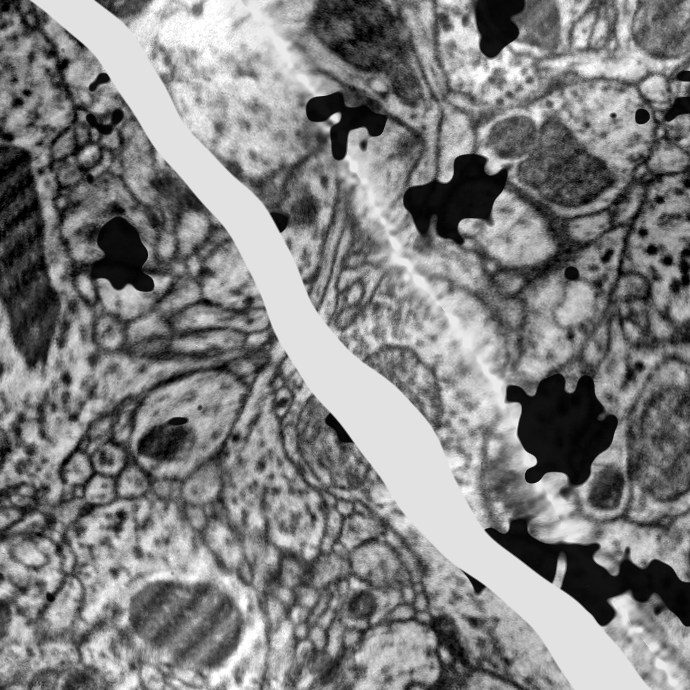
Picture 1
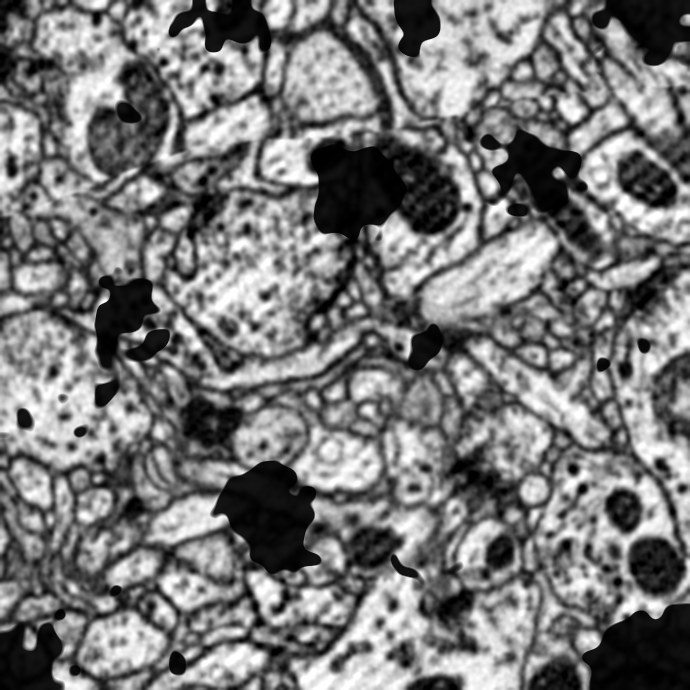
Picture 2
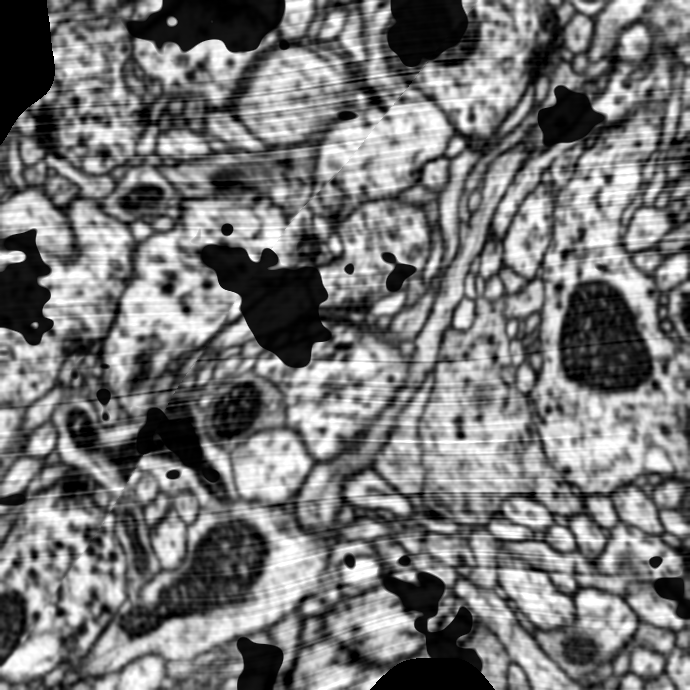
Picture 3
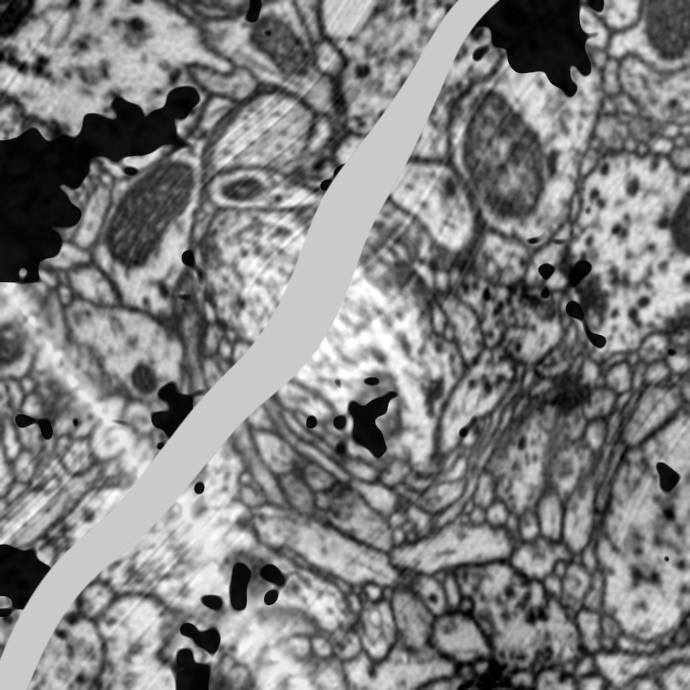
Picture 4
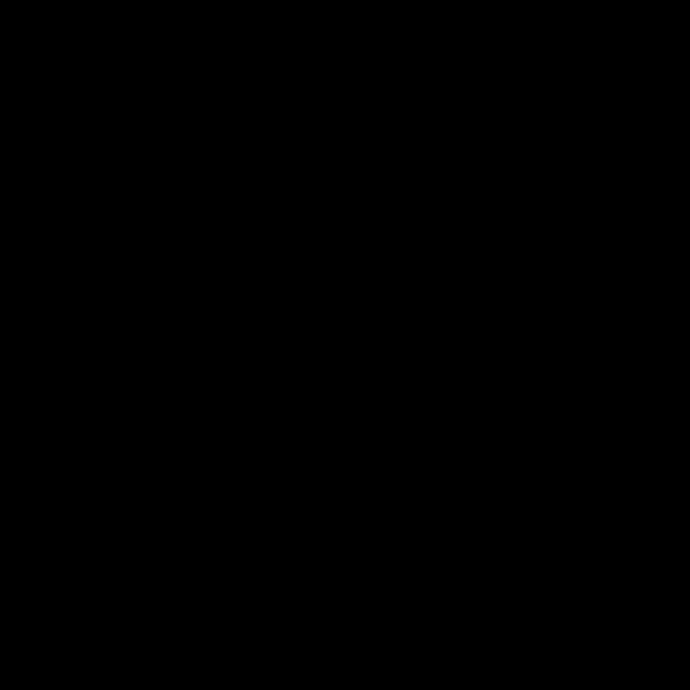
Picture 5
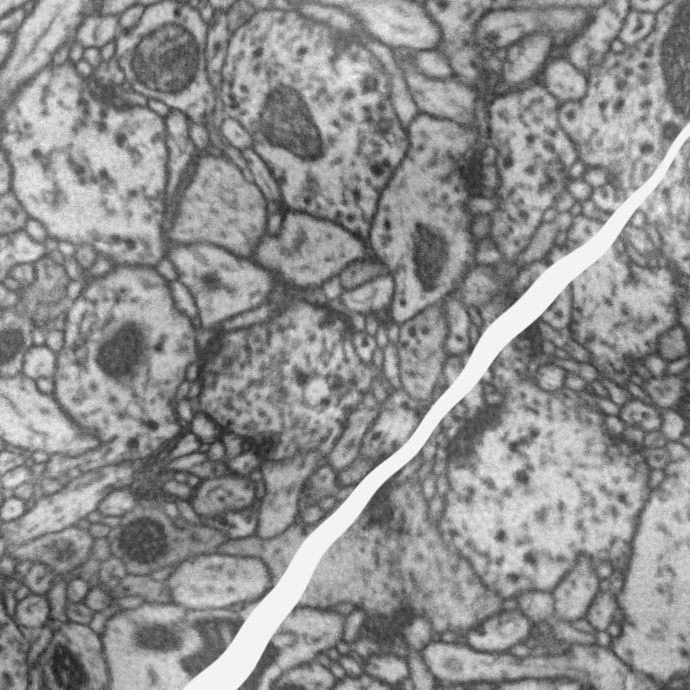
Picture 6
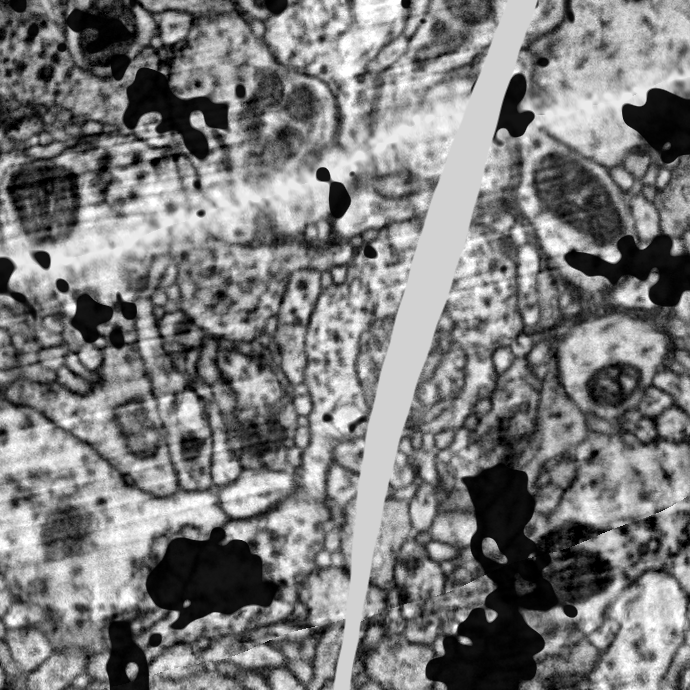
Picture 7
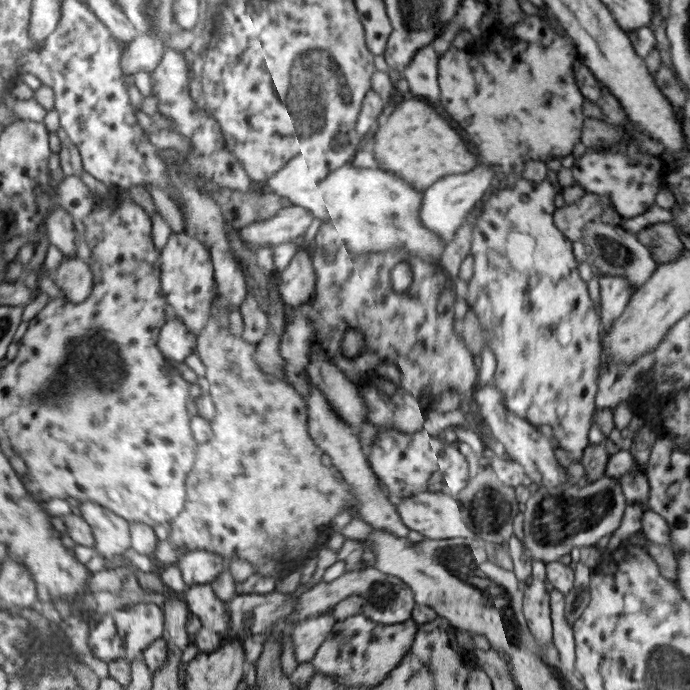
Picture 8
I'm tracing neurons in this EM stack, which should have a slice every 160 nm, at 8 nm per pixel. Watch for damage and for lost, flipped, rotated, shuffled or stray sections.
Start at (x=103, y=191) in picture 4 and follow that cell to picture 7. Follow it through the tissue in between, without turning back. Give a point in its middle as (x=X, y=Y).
(x=643, y=214)

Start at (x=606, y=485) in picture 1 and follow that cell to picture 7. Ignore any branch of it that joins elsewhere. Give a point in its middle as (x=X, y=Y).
(x=185, y=415)

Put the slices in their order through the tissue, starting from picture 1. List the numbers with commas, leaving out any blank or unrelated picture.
1, 7, 4, 2, 6, 8, 3

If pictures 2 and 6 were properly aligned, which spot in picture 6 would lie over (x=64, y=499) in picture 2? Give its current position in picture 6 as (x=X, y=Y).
(x=546, y=605)

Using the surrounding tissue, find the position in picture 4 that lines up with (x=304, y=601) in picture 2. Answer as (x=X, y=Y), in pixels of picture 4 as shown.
(x=341, y=666)

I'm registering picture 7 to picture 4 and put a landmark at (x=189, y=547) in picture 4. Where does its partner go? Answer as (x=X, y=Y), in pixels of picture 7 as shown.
(x=644, y=506)

